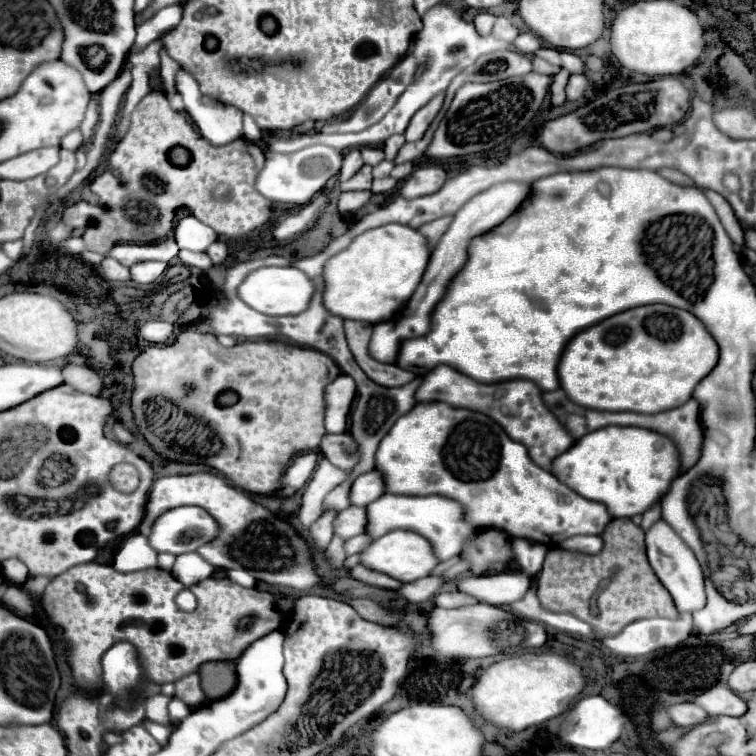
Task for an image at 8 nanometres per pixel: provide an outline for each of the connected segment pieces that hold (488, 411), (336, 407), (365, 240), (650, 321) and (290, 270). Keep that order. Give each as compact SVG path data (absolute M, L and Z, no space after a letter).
M438 365L436 369L432 369L424 375L422 385L416 391L416 403L442 401L442 403L448 403L450 407L474 409L478 413L488 415L510 435L510 439L522 443L528 449L528 455L536 465L550 471L552 459L558 457L560 453L564 453L574 441L570 439L566 429L562 425L558 425L554 415L546 409L540 395L542 395L540 389L532 381L512 379L512 381L482 385L470 377L464 377L462 373L458 373L456 369L452 369L448 365Z
M338 375L324 389L324 401L326 401L324 425L328 433L344 433L346 415L350 411L354 395L356 395L356 383L348 375Z
M390 223L370 229L358 235L342 253L326 261L326 269L322 271L322 279L326 279L322 301L330 313L342 319L366 323L388 321L414 293L428 257L426 239L412 227Z
M646 305L574 335L560 357L558 379L570 401L588 409L662 413L684 405L716 361L718 345L692 313L670 305Z
M260 267L240 283L236 293L240 301L264 315L296 315L308 307L314 283L294 267Z

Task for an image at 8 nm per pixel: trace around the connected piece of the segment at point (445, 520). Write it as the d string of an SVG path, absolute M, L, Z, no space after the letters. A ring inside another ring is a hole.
M382 495L378 501L372 501L366 507L366 517L368 517L366 535L370 535L372 539L378 539L396 529L412 531L412 533L426 537L426 541L430 541L430 545L434 545L434 555L438 557L438 561L448 561L448 559L456 557L460 553L464 541L476 531L476 527L468 525L462 519L462 507L456 501L452 501L448 497L440 497L440 495L428 495L428 497Z

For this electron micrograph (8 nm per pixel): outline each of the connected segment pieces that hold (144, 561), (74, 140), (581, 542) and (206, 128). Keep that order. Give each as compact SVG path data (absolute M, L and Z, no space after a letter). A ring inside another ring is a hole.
M134 533L128 539L124 539L114 557L114 567L120 569L122 573L148 569L154 565L156 565L156 551L148 545L146 537L140 533Z
M79 129L68 133L61 141L61 148L77 150L83 143L83 135Z
M570 537L566 541L560 543L562 549L576 549L576 551L582 551L582 553L600 553L602 551L602 545L604 541L600 537Z
M176 73L176 91L182 95L186 113L206 141L212 145L228 145L242 137L242 111L212 97L204 97L190 73Z

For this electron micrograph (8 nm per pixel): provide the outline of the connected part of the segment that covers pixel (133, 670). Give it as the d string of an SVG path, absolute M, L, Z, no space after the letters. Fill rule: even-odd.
M118 643L114 647L110 647L104 657L102 657L102 671L104 671L104 683L106 683L106 693L102 693L99 697L99 718L102 725L106 729L110 729L112 733L122 733L138 723L144 721L144 699L148 699L150 695L160 693L160 687L154 683L146 683L144 685L144 693L140 697L140 701L126 705L126 697L128 693L142 683L142 671L138 667L138 659L136 659L136 649L130 643Z

